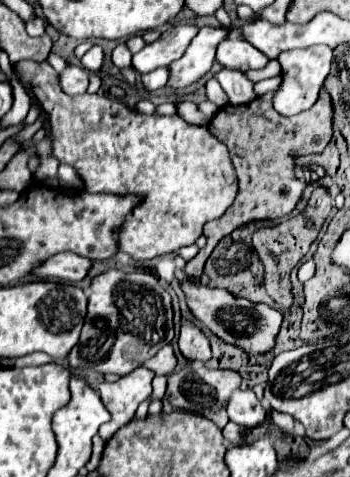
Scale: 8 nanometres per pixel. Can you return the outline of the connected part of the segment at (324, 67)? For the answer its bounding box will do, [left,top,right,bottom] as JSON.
[273,46,333,116]

